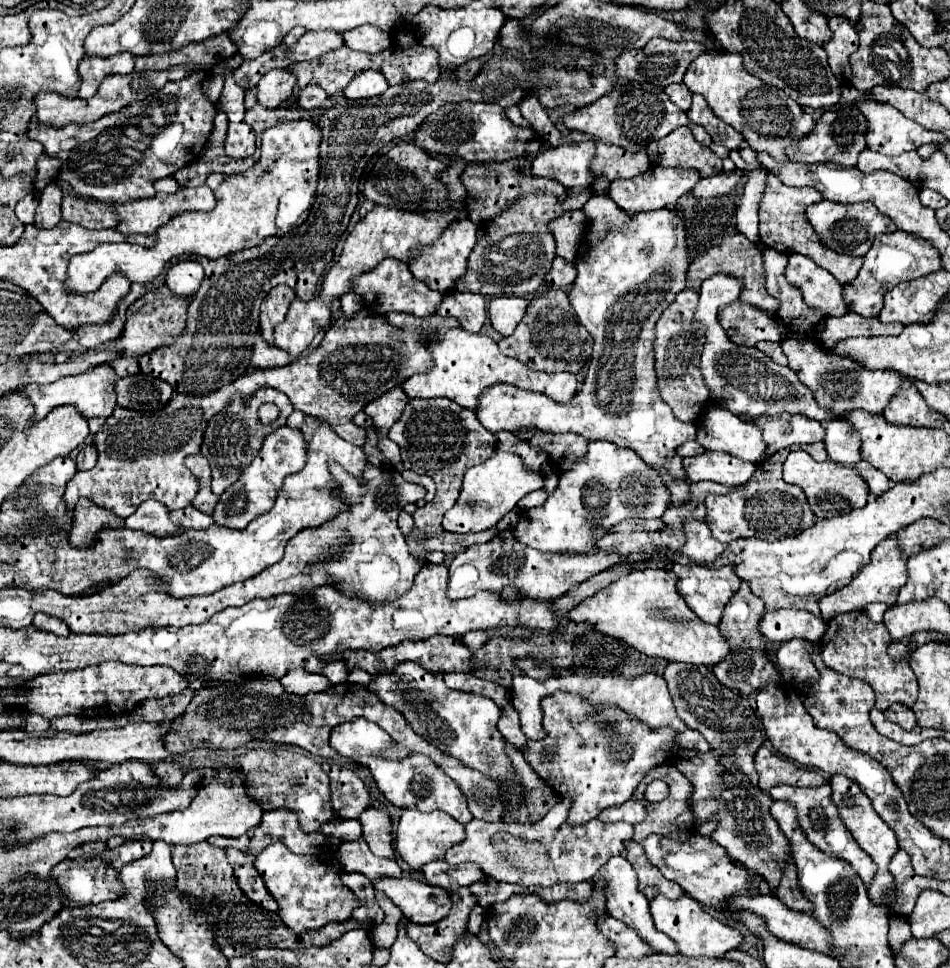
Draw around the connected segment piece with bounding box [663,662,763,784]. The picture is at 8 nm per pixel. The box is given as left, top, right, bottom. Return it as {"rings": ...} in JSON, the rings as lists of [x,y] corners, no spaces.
{"rings":[[[669,662],[663,672],[663,678],[667,680],[667,686],[673,696],[679,718],[687,726],[697,728],[705,736],[705,740],[709,740],[711,748],[721,746],[727,752],[727,756],[721,758],[723,766],[739,768],[743,774],[747,774],[751,778],[753,784],[757,784],[753,756],[763,742],[763,730],[761,730],[761,722],[755,716],[749,700],[735,694],[733,690],[725,688],[723,684],[719,684],[719,680],[713,676],[711,668]]]}

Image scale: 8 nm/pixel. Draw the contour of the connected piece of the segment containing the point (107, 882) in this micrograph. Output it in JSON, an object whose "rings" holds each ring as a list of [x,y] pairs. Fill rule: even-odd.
{"rings":[[[125,840],[121,846],[117,846],[115,850],[105,848],[101,854],[97,856],[79,856],[75,860],[63,860],[61,864],[57,864],[51,872],[51,876],[57,880],[57,884],[61,886],[61,894],[63,894],[63,906],[65,908],[79,908],[79,906],[89,906],[89,904],[99,904],[105,900],[117,900],[119,896],[125,894],[123,884],[119,882],[119,872],[125,864],[131,864],[133,860],[145,858],[151,852],[151,840],[145,842],[131,842]]]}

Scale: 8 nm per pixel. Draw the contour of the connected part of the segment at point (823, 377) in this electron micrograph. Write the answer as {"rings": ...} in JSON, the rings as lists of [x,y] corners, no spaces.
{"rings":[[[789,336],[781,342],[783,354],[789,358],[789,368],[797,372],[799,380],[813,392],[819,408],[829,408],[833,416],[841,416],[841,412],[865,410],[871,414],[883,414],[883,408],[901,388],[903,378],[893,370],[867,370],[855,360],[833,356],[823,346],[813,344],[811,338]]]}

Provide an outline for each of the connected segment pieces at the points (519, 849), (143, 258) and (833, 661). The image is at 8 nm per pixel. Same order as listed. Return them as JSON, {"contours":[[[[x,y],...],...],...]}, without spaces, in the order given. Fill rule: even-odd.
{"contours":[[[[561,798],[551,810],[549,814],[539,820],[537,824],[503,824],[503,822],[485,822],[485,820],[471,820],[467,822],[465,830],[467,830],[467,838],[449,848],[445,854],[445,860],[451,866],[463,864],[463,862],[475,862],[483,868],[483,872],[487,876],[499,878],[501,882],[513,882],[519,886],[553,886],[553,884],[563,884],[563,882],[589,882],[597,868],[605,866],[609,858],[613,856],[625,856],[625,846],[623,842],[627,838],[633,836],[633,826],[627,822],[601,822],[601,820],[589,820],[587,824],[569,824],[567,822],[567,814],[569,814],[569,798]]],[[[297,120],[297,122],[285,122],[277,124],[263,132],[261,140],[261,156],[249,170],[241,174],[229,174],[225,176],[223,184],[215,190],[217,206],[211,212],[185,212],[175,216],[171,222],[161,226],[155,232],[157,244],[153,248],[143,248],[137,244],[101,244],[93,252],[77,254],[69,262],[69,278],[67,278],[67,290],[77,294],[89,294],[95,292],[107,276],[113,272],[123,272],[131,282],[153,282],[165,264],[173,256],[205,256],[205,258],[221,258],[245,248],[259,246],[267,236],[285,236],[289,230],[301,226],[301,222],[307,218],[309,208],[315,204],[315,190],[319,180],[319,144],[321,144],[321,128],[311,120]]],[[[847,612],[829,620],[827,630],[821,638],[821,656],[825,666],[845,676],[855,676],[865,680],[877,698],[877,710],[889,710],[893,704],[903,704],[911,708],[917,702],[915,696],[915,676],[907,660],[889,660],[887,654],[889,632],[883,624],[875,624],[867,618],[865,612]]]]}

